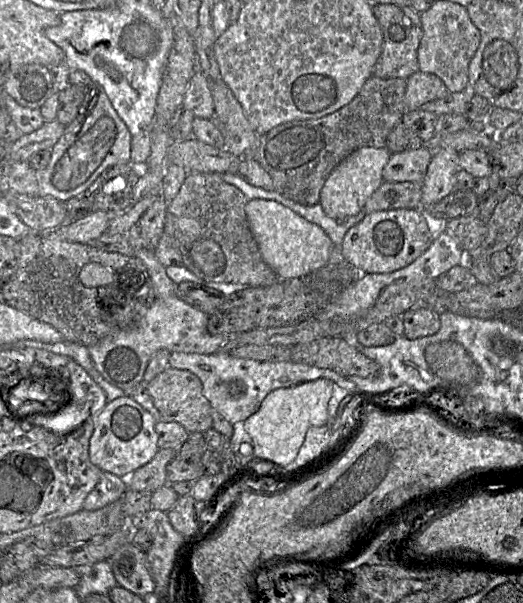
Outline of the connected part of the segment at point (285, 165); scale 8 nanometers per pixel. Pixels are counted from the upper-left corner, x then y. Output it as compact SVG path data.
M370 77L347 105L326 116L294 120L259 135L256 161L271 176L274 191L302 205L319 203L321 190L332 171L352 152L362 147L386 147L387 137L406 113L404 102L407 79Z

